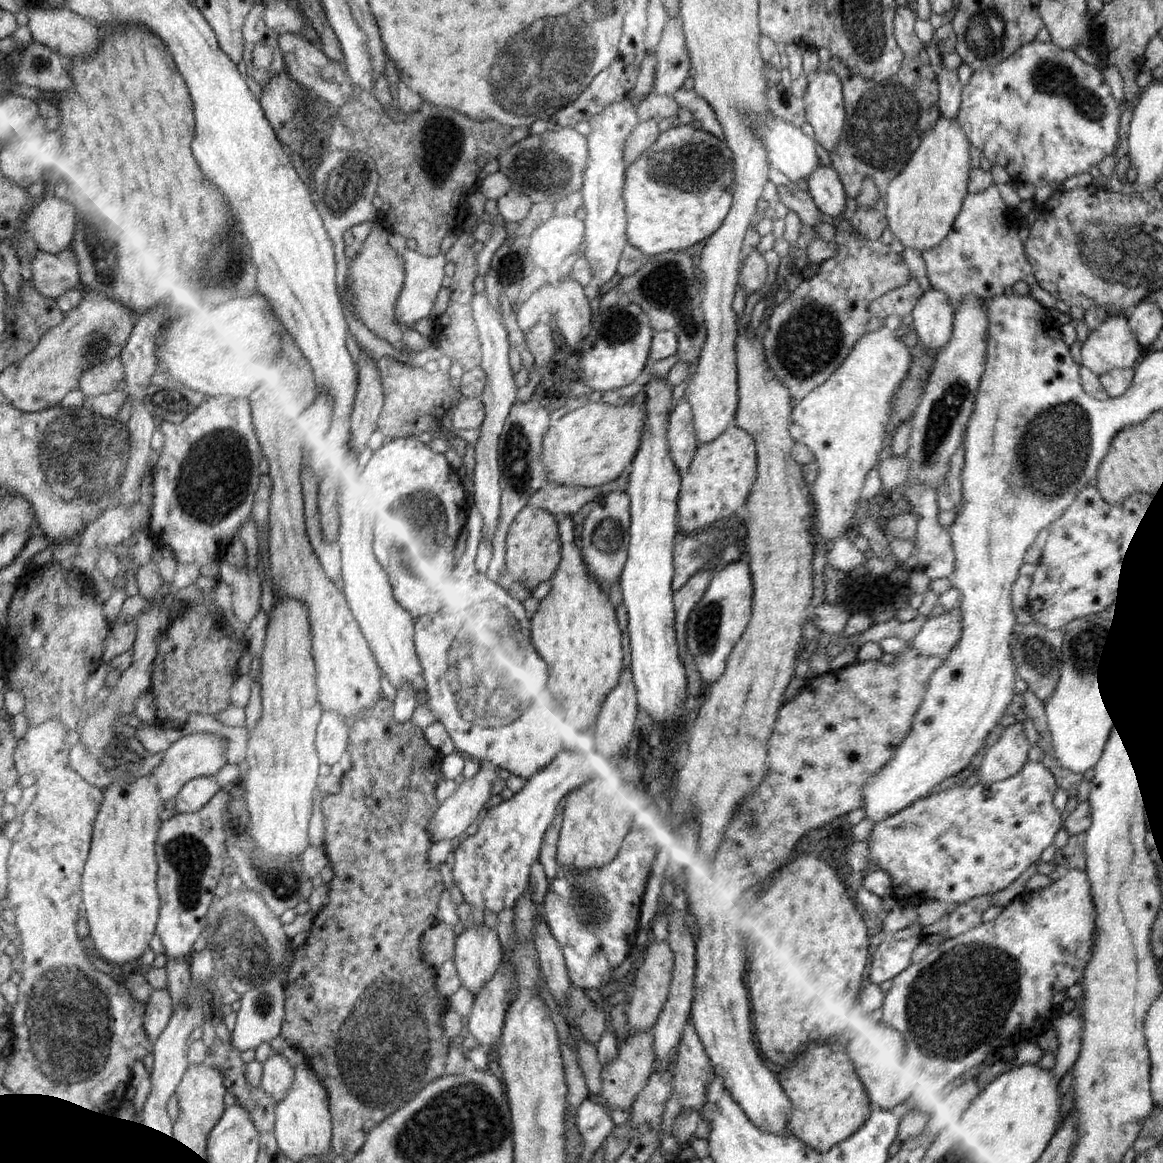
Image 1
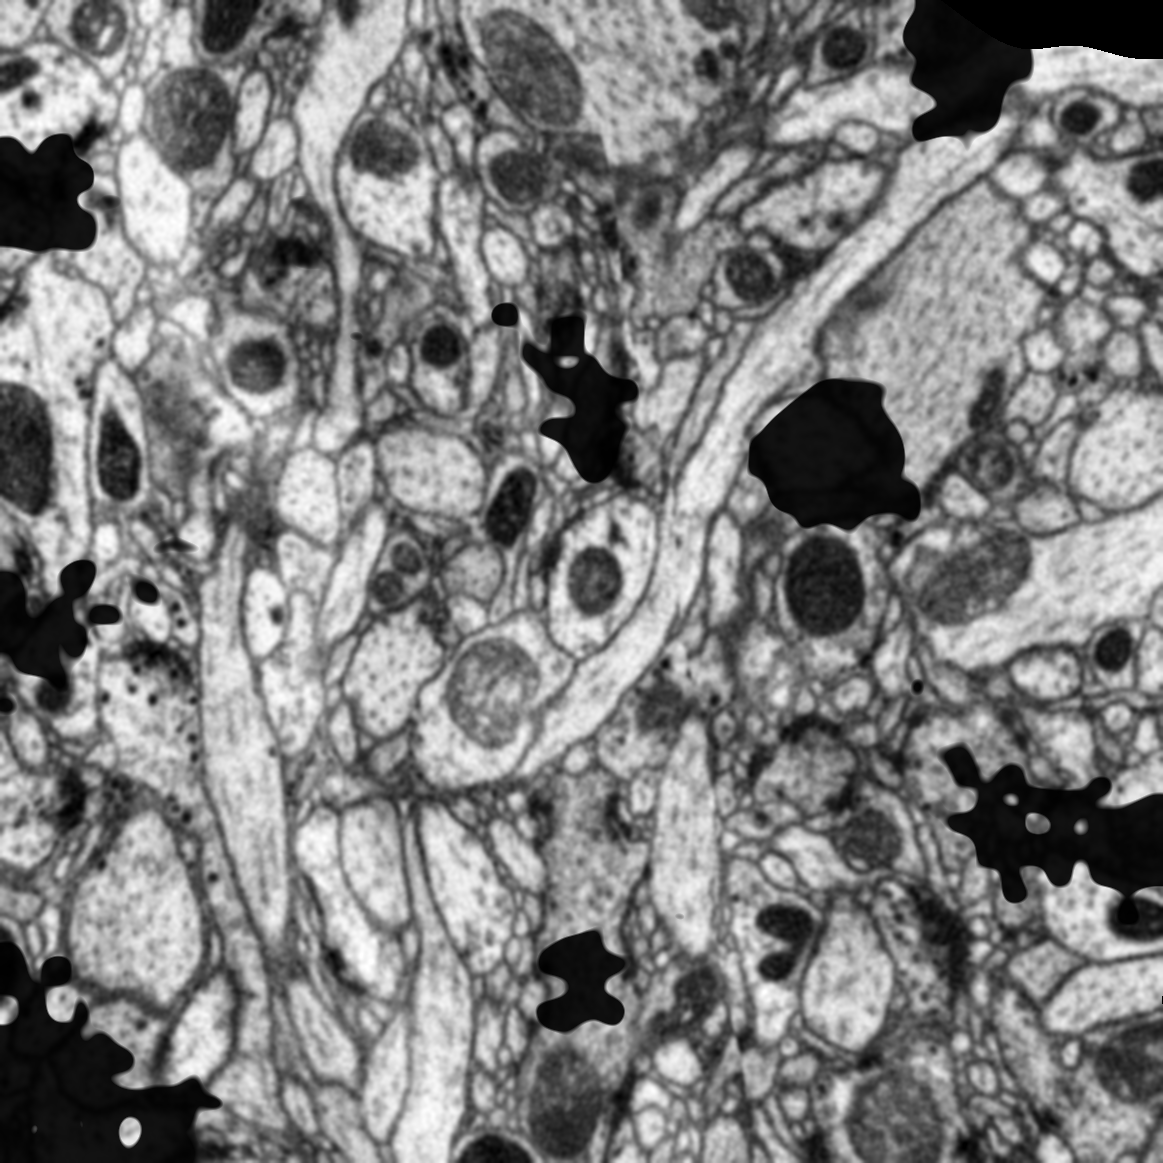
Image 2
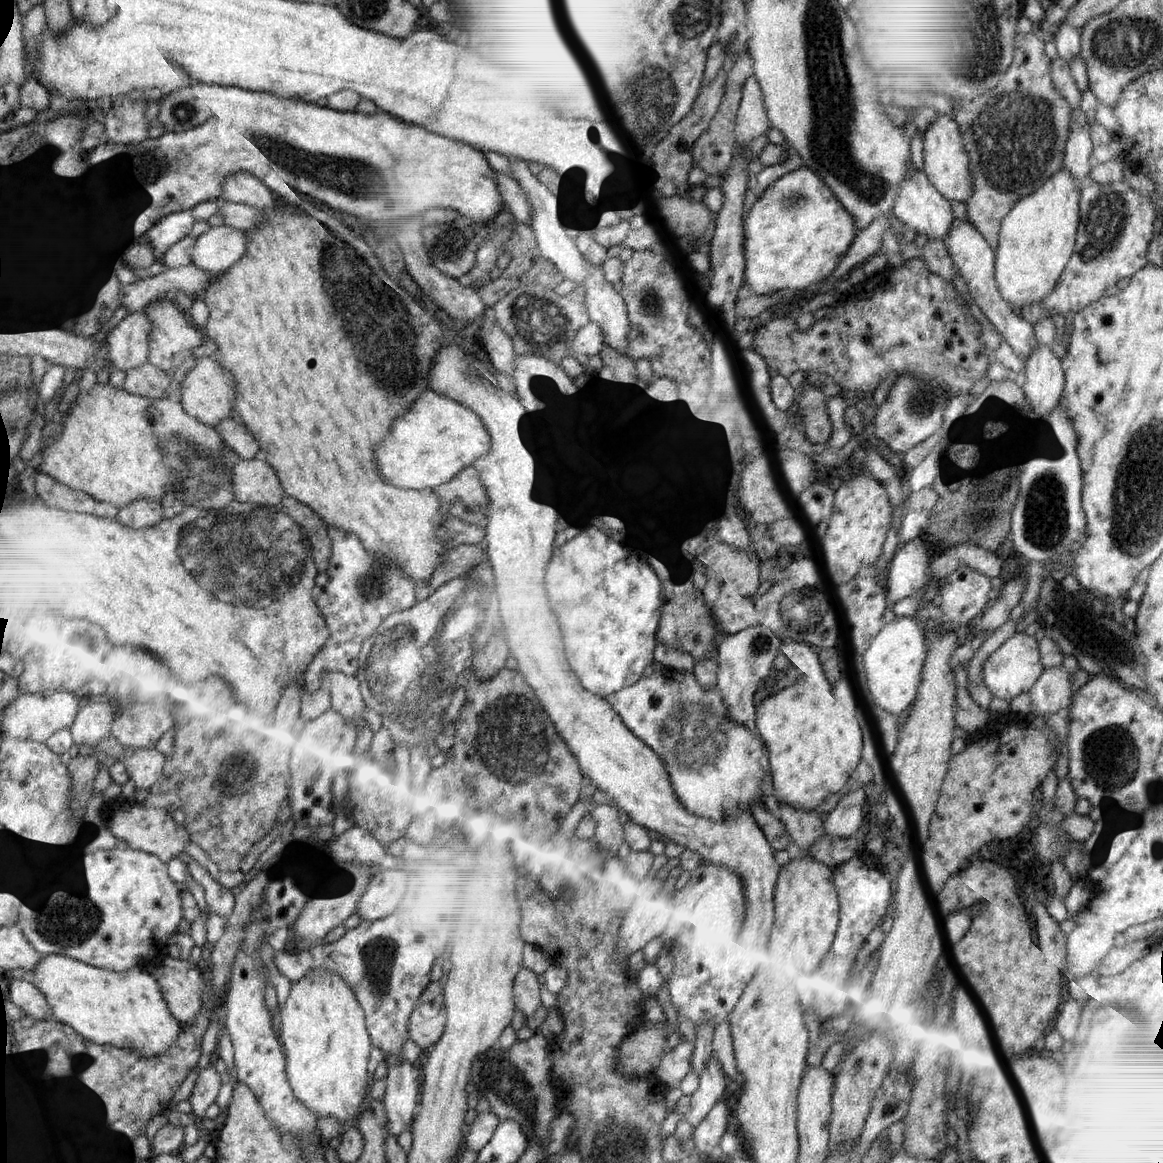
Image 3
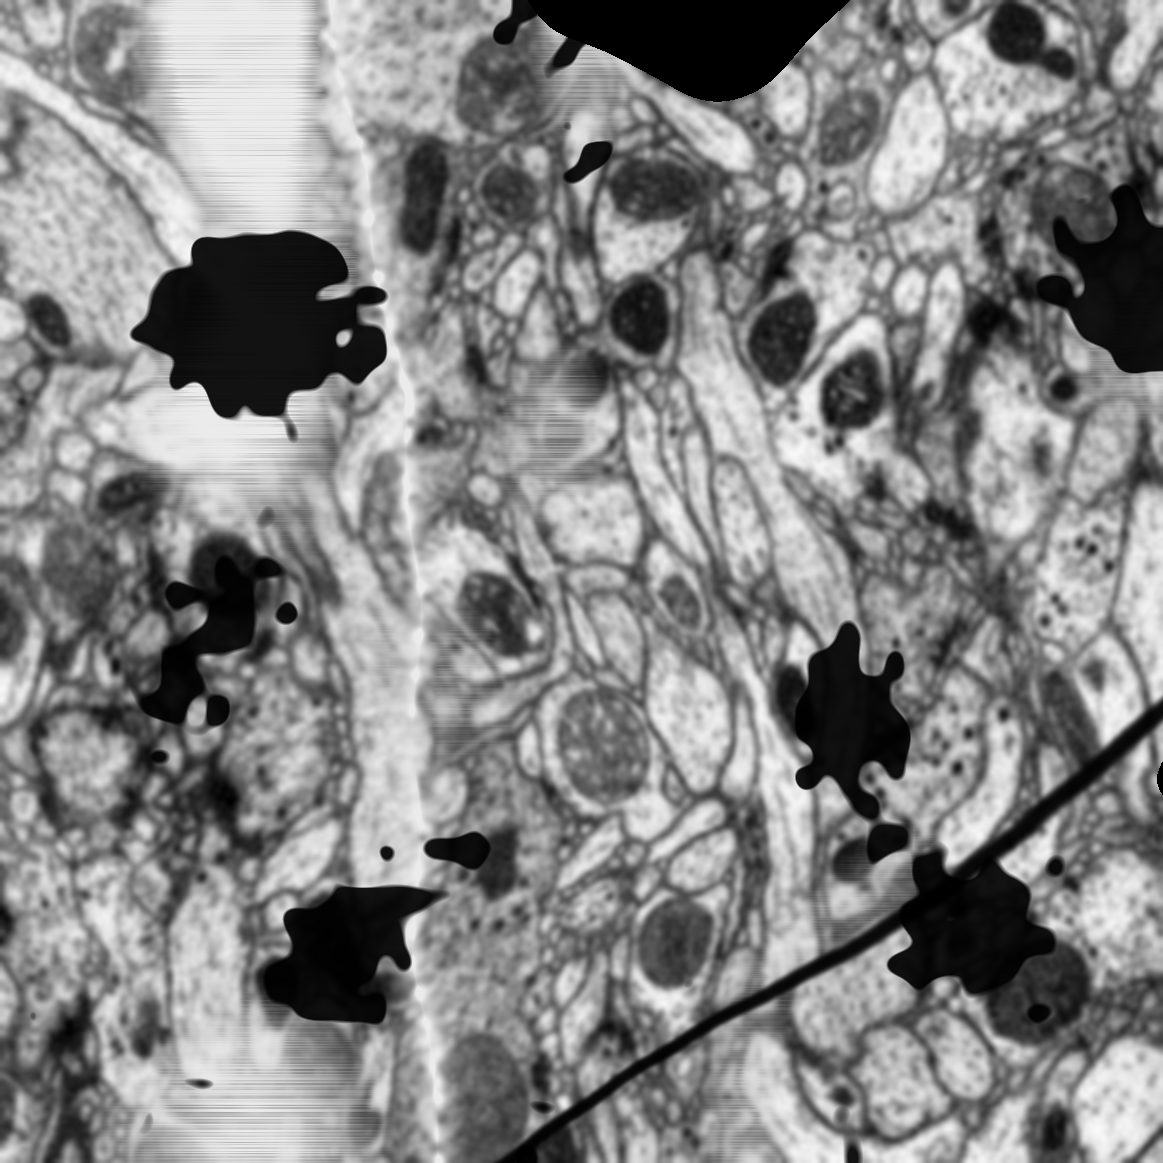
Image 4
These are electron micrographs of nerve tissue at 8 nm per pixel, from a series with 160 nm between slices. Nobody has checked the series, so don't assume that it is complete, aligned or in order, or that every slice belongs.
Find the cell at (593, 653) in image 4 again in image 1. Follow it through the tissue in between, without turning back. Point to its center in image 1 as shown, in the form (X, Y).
(500, 396)

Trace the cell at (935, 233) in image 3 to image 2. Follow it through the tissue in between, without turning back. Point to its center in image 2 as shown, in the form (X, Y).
(275, 152)

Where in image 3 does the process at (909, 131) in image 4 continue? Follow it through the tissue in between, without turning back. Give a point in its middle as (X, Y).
(1039, 239)

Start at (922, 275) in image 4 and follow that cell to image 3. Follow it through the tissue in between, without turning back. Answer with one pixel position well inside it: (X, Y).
(1045, 386)

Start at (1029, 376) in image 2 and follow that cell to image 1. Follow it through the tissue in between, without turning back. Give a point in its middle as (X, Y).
(53, 274)

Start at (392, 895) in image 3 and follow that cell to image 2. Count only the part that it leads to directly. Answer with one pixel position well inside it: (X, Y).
(779, 874)

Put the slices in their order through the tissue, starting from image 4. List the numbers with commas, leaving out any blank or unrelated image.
4, 1, 2, 3

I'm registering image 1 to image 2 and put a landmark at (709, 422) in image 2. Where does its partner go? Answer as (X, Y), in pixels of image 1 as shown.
(351, 333)

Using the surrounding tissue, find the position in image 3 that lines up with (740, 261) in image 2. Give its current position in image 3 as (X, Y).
(461, 228)

